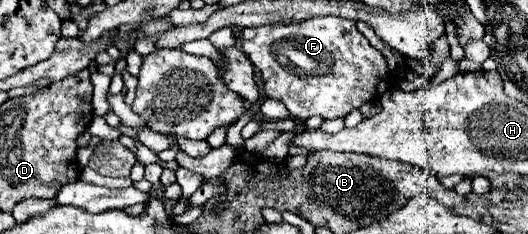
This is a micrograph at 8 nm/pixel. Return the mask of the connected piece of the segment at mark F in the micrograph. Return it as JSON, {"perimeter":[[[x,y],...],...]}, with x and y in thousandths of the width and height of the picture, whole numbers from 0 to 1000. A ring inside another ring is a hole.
{"perimeter":[[[597,68],[563,103],[460,120],[456,197],[494,308],[502,410],[536,436],[551,496],[566,513],[585,496],[653,504],[665,470],[718,427],[741,376],[729,239],[657,77]]]}

